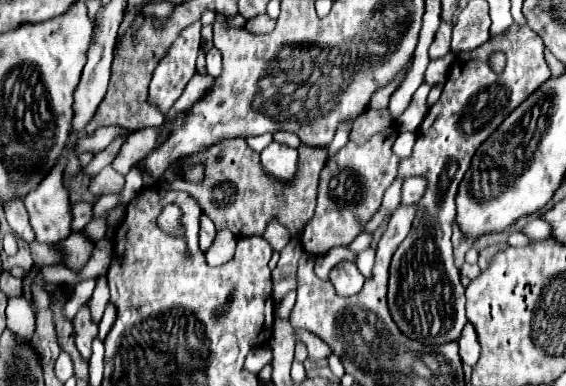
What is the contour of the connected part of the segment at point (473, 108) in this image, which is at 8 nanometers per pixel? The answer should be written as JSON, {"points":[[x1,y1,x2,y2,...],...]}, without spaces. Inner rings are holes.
{"points":[[511,25,507,35,491,37,485,45,459,53,455,65,451,65,439,101,427,111,417,129,413,153,399,163,399,179,423,177,427,189,417,203,411,233,391,259,387,289,391,317,409,339,423,345,455,341,465,327,461,337,461,361,471,367,479,361,479,345,475,345,479,341,473,325,467,323,465,317,465,287,459,281,459,269,453,263,451,251,455,193,479,145,549,77,549,67,543,57,543,41,527,27,519,29],[493,51,501,51,507,57,507,65,501,73,495,73,489,67],[463,341,471,341,471,345,463,345]]}

